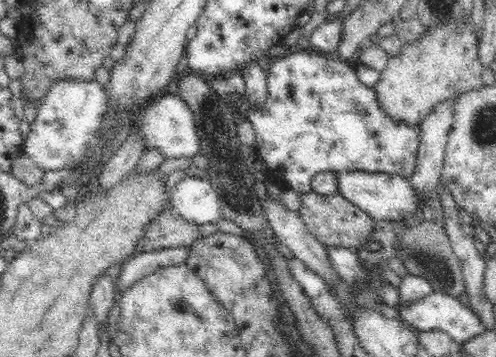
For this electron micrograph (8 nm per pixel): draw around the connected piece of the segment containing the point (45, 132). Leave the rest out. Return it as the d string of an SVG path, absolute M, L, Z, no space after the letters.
M64 78L50 85L41 104L26 143L23 143L23 154L44 172L78 167L90 155L104 115L109 111L106 90L96 79Z

